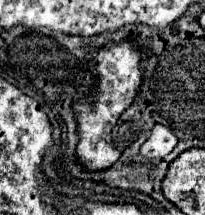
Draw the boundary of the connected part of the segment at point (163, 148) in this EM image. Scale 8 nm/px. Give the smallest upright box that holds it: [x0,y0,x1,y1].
[141,126,177,158]

